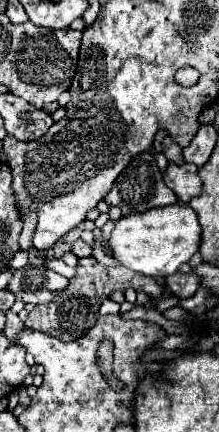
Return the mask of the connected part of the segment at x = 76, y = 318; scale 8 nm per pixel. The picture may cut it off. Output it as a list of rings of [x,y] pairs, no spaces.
[[[94,256],[90,258],[82,258],[76,266],[76,276],[70,278],[70,286],[66,288],[66,294],[62,294],[62,298],[58,298],[58,302],[50,302],[50,304],[42,304],[36,306],[28,318],[26,318],[26,326],[30,330],[40,330],[46,332],[62,342],[72,342],[82,338],[98,320],[98,308],[100,304],[110,296],[110,292],[118,290],[118,288],[134,288],[134,290],[144,290],[150,298],[160,298],[164,296],[164,286],[158,284],[154,278],[146,278],[142,274],[134,274],[132,270],[118,266],[118,268],[108,268],[102,266]]]

